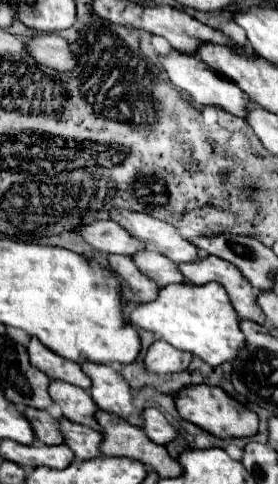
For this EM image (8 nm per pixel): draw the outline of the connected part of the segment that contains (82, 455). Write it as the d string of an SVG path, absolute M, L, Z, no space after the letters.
M60 417L58 423L60 423L60 433L64 437L64 445L68 445L72 449L76 459L84 461L84 459L100 457L98 445L100 445L102 437L98 431L78 425L78 423L72 423L66 417Z

